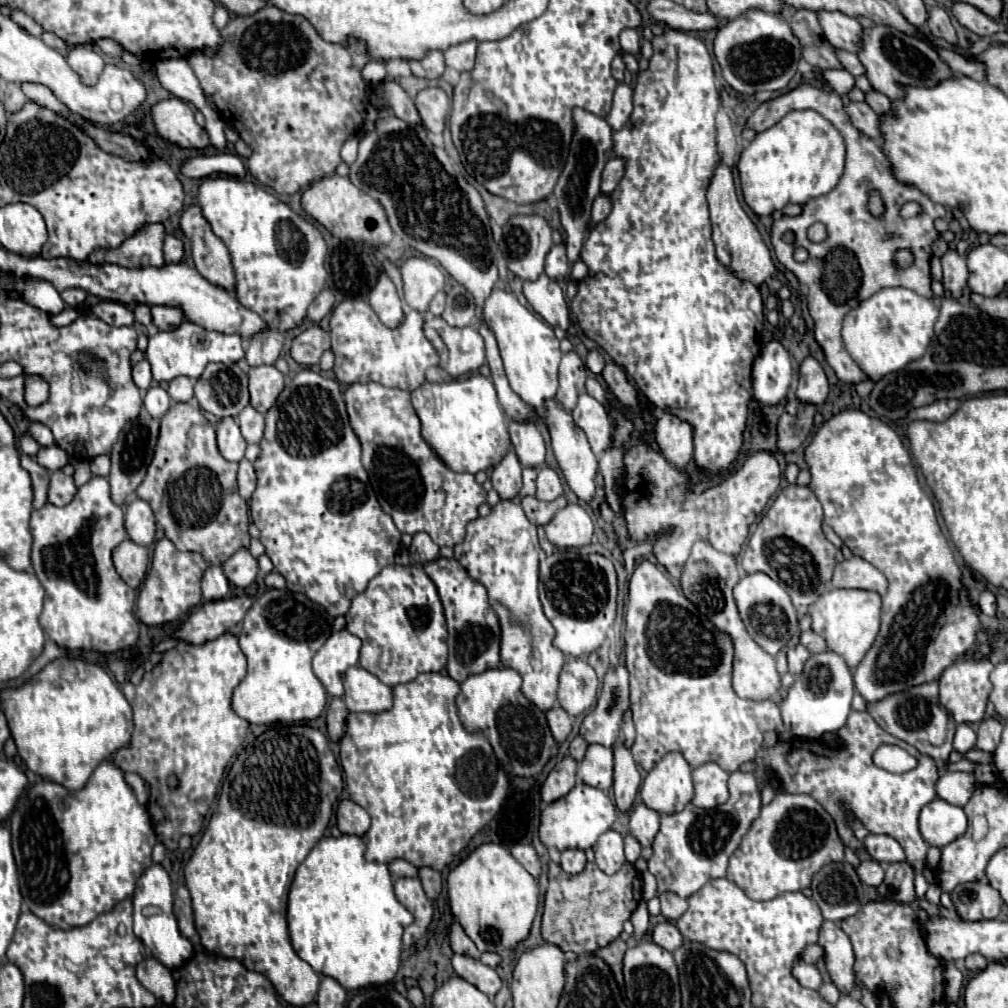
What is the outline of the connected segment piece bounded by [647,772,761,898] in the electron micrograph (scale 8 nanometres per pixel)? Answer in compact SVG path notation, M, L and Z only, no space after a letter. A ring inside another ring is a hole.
M733 772L729 776L729 794L729 800L713 810L687 804L681 812L661 816L653 856L647 862L647 870L657 878L657 894L675 892L681 898L689 898L709 880L725 876L731 854L761 810L761 794L751 772Z

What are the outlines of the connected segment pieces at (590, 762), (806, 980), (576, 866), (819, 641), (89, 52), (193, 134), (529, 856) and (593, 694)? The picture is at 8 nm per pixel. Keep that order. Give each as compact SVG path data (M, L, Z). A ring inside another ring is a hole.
M591 744L577 768L577 778L583 780L587 786L607 792L613 784L613 750Z
M799 960L799 962L793 966L793 976L797 976L797 980L799 980L803 986L813 988L813 990L817 990L817 988L821 986L821 982L823 982L819 968L817 968L815 964L807 964L807 962L803 962L803 960Z
M565 850L561 852L561 868L575 876L585 868L585 852L583 850Z
M813 630L803 632L799 638L801 638L801 644L803 644L811 654L819 654L819 652L825 652L825 650L827 650L827 644L825 644L823 636L815 634Z
M89 44L73 46L69 50L69 54L67 54L67 62L85 80L85 84L95 84L97 82L97 76L101 74L101 70L105 66L103 58Z
M163 100L153 108L153 120L157 132L179 144L181 148L205 148L209 144L207 132L195 122L193 110L181 100Z
M515 844L511 848L511 854L533 878L539 878L541 864L539 864L539 858L537 858L537 854L535 854L535 850L533 850L531 844Z
M569 658L561 670L557 700L569 716L579 716L597 702L597 674L579 658Z

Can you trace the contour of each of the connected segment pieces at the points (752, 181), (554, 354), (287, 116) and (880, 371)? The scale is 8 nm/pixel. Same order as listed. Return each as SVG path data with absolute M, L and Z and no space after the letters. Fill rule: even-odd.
M789 112L781 122L759 132L741 152L739 178L745 204L757 216L771 216L787 204L807 204L811 198L829 194L845 168L845 140L819 112Z
M493 290L483 308L485 324L495 332L499 352L505 364L505 374L511 390L537 412L545 408L547 400L553 400L557 394L557 366L559 366L559 340L553 334L553 328L535 316L531 310L519 304L511 292Z
M265 6L265 8L261 8L259 12L255 12L255 14L251 14L251 16L233 16L233 18L229 20L229 24L221 30L221 34L223 34L225 44L221 46L221 50L219 50L217 54L207 56L207 54L203 54L203 52L195 52L193 56L187 58L187 62L189 62L191 68L195 70L195 76L199 78L199 84L201 84L201 88L205 90L205 94L207 94L207 96L213 100L213 104L217 106L221 118L223 118L225 122L229 122L229 124L239 132L239 136L253 148L253 154L251 154L251 158L247 160L247 166L249 166L251 174L257 178L257 182L263 184L263 186L273 188L277 194L295 194L295 192L299 192L299 190L311 186L313 180L321 180L321 178L325 178L325 176L335 174L335 168L341 164L339 152L341 152L343 142L345 142L351 134L355 134L355 132L361 128L361 124L363 124L359 110L361 110L361 106L365 104L367 92L369 92L367 84L365 84L363 78L361 78L361 68L363 68L365 62L369 60L369 56L367 56L367 52L365 52L365 44L351 40L351 44L349 44L351 48L347 48L347 46L341 46L341 44L325 42L325 40L315 32L315 28L309 24L309 20L305 20L303 16L287 14L287 12L283 12L281 8L277 8L277 6Z
M883 288L871 298L859 302L843 322L843 344L857 366L873 380L905 368L909 362L921 358L931 342L933 326L939 318L939 308L933 300L923 298L907 288Z

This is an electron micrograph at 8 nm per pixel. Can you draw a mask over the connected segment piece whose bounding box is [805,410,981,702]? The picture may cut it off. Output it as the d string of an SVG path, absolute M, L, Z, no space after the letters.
M845 410L823 422L813 434L811 444L805 448L805 462L811 472L809 488L825 512L823 522L835 530L855 556L873 564L889 580L889 592L883 598L881 630L853 672L859 694L867 702L877 702L881 696L937 680L943 670L975 646L981 620L967 598L961 568L937 524L931 498L919 486L901 438L879 418L867 416L861 410Z

